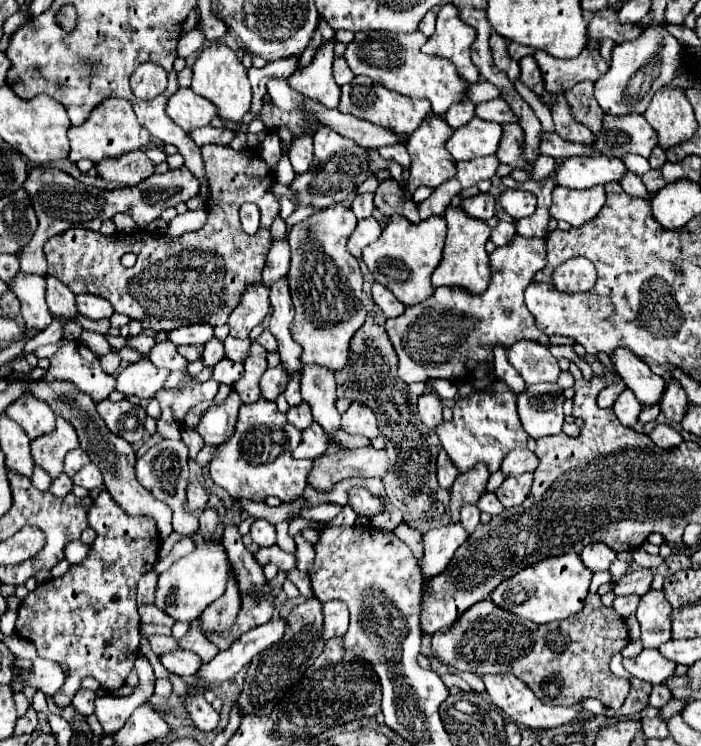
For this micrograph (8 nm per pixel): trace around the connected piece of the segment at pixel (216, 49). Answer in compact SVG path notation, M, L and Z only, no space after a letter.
M211 44L207 46L197 62L193 64L193 92L211 100L217 106L217 116L227 122L241 122L243 116L249 112L251 104L251 84L247 80L247 70L235 56L235 52L225 44Z

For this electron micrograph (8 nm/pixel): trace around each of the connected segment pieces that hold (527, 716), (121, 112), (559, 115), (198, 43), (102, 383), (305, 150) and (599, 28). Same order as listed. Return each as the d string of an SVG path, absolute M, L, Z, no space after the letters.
M483 674L481 680L485 682L485 692L491 700L493 706L497 706L499 710L507 712L513 722L523 724L527 728L535 728L535 730L543 730L543 728L555 728L561 724L571 722L583 708L579 704L575 704L573 708L563 708L563 706L549 706L545 702L541 702L531 690L529 686L525 686L521 680L517 680L513 674Z
M109 98L93 110L89 120L85 124L75 126L69 130L69 142L71 142L71 152L69 158L73 162L89 158L93 162L99 162L99 158L115 158L121 156L129 150L139 150L149 144L149 130L141 128L137 122L137 116L133 112L133 106L121 98Z
M563 92L555 96L555 102L551 106L551 114L553 114L557 134L561 138L571 140L571 142L581 142L581 144L591 144L593 142L593 132L573 118L571 108L567 106L567 100L565 100Z
M195 26L195 28L191 28L187 34L181 36L181 40L179 40L179 48L177 48L177 54L179 54L181 58L193 56L197 50L203 48L203 42L205 42L205 36L203 36L201 28Z
M61 340L61 348L50 359L50 367L44 378L71 380L95 402L105 400L115 390L115 378L101 370L99 356L79 340Z
M311 136L295 138L295 142L289 150L289 158L291 158L293 170L297 174L303 174L305 170L309 170L311 162L313 162L313 140L311 140Z
M599 10L589 22L589 36L591 40L599 42L603 38L611 38L617 44L625 40L633 40L641 34L641 26L637 24L619 24L615 10Z

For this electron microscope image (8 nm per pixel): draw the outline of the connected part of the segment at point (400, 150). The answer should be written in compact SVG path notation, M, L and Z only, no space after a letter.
M403 144L379 148L379 154L381 154L381 158L385 158L385 160L395 160L395 162L399 162L399 164L405 166L405 168L409 168L409 164L411 164L411 158L409 158L407 148L405 148Z

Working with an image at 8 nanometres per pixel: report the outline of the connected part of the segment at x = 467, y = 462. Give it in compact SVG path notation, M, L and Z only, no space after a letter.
M497 378L491 392L471 392L467 398L459 398L453 406L453 420L441 422L435 428L443 450L449 454L459 472L471 470L477 462L485 462L491 472L497 472L511 450L527 448L529 436L525 434L517 414L517 396L517 392Z

